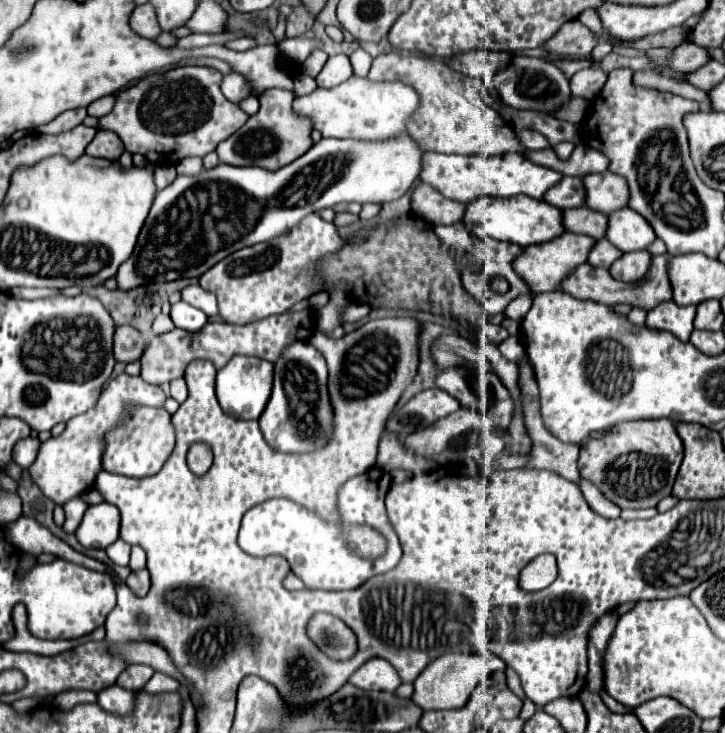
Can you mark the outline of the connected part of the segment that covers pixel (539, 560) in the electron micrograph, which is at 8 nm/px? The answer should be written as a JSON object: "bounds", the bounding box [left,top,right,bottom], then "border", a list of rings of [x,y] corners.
{"bounds":[519,555,557,591],"border":[[[553,555],[535,557],[519,573],[519,585],[523,585],[523,591],[541,591],[549,587],[555,579],[557,579],[557,565]]]}

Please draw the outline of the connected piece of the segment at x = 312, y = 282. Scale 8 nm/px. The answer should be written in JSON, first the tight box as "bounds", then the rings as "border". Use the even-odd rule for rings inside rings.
{"bounds":[199,213,345,325],"border":[[[311,213],[285,235],[231,253],[205,271],[199,277],[199,285],[217,295],[219,315],[223,321],[235,325],[261,321],[265,317],[285,313],[295,303],[317,293],[321,289],[321,279],[313,273],[313,263],[323,255],[337,251],[343,243],[345,241],[339,237],[333,223],[323,221],[317,213]]]}

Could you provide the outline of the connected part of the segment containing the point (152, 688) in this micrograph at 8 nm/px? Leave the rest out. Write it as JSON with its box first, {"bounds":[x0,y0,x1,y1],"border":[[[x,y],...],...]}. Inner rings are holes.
{"bounds":[119,643,183,693],"border":[[[129,643],[129,645],[123,645],[119,647],[119,651],[123,653],[123,657],[129,661],[129,663],[143,663],[143,665],[151,665],[155,669],[155,675],[151,677],[149,685],[147,685],[147,691],[149,693],[157,693],[161,691],[161,685],[159,685],[159,677],[163,673],[163,677],[171,677],[171,679],[177,679],[181,685],[183,685],[183,679],[181,679],[181,673],[177,671],[177,667],[171,663],[169,655],[165,653],[165,649],[161,649],[159,645],[151,645],[151,643]]]}

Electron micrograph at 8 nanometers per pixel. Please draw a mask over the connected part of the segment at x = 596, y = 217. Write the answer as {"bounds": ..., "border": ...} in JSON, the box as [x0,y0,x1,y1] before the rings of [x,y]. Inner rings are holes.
{"bounds":[563,207,607,239],"border":[[[587,207],[567,209],[567,211],[563,211],[563,227],[569,233],[603,239],[603,231],[607,229],[607,217],[603,213],[587,209]]]}

